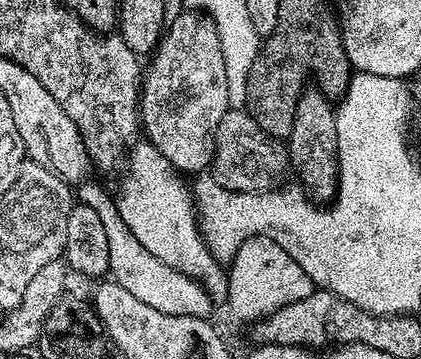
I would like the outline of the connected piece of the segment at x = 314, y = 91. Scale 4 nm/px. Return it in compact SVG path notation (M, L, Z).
M303 87L296 102L296 118L292 122L288 137L289 167L298 175L297 183L318 202L333 201L334 193L338 191L338 135L335 111L331 97L327 96L321 87Z

